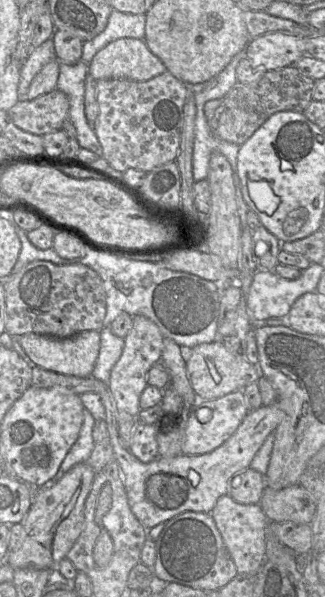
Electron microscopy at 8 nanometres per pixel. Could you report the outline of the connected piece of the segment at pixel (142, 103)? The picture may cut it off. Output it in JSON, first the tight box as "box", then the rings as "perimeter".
{"box":[95,71,188,173],"perimeter":[[[166,71],[147,81],[102,79],[97,81],[99,115],[95,133],[102,145],[103,158],[122,173],[130,168],[151,172],[156,167],[176,160],[184,122],[183,106],[188,86]]]}

